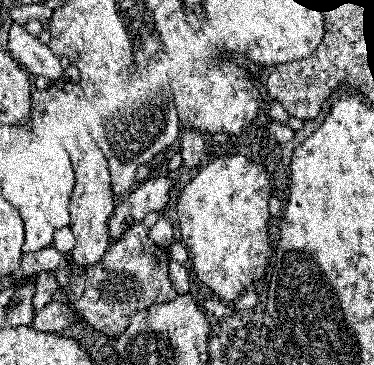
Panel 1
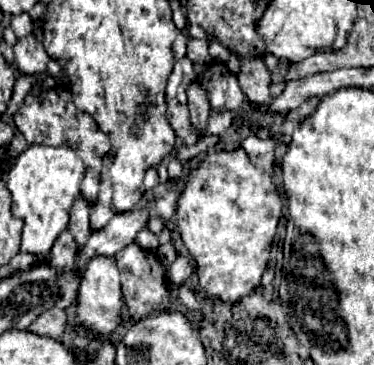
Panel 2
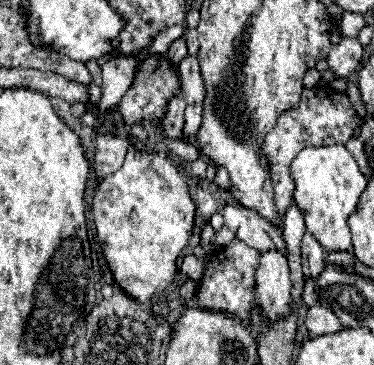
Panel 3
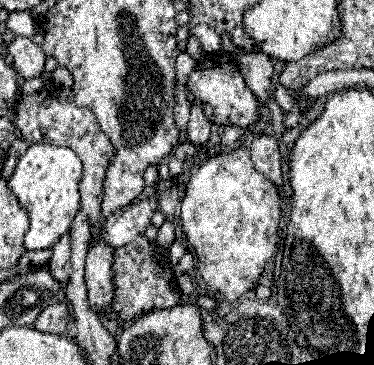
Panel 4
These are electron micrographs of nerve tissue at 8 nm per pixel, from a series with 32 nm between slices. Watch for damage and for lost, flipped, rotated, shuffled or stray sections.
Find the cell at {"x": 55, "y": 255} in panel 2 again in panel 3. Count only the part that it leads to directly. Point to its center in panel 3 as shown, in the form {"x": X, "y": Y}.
{"x": 313, "y": 256}

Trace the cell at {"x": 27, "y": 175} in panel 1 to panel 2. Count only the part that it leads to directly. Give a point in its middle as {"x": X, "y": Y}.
{"x": 43, "y": 180}

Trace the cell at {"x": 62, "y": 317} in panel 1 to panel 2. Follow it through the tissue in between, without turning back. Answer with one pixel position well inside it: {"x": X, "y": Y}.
{"x": 51, "y": 323}

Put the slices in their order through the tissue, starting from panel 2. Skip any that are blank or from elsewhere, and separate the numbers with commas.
2, 3, 4, 1

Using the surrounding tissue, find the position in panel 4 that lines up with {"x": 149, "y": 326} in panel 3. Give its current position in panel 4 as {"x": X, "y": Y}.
{"x": 224, "y": 326}

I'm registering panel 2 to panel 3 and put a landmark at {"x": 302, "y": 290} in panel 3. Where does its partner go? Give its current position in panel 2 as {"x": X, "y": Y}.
{"x": 71, "y": 290}

